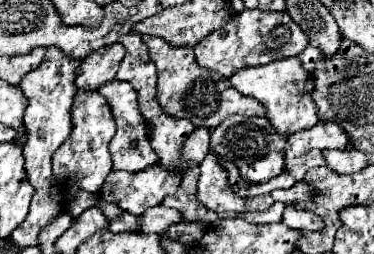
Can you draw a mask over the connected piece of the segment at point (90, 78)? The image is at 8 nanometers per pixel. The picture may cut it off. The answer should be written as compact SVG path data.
M114 43L110 47L102 47L98 51L92 51L78 65L74 85L78 89L84 89L84 91L94 91L102 83L112 81L120 63L122 63L122 55L126 55L126 51L122 51L120 43Z

